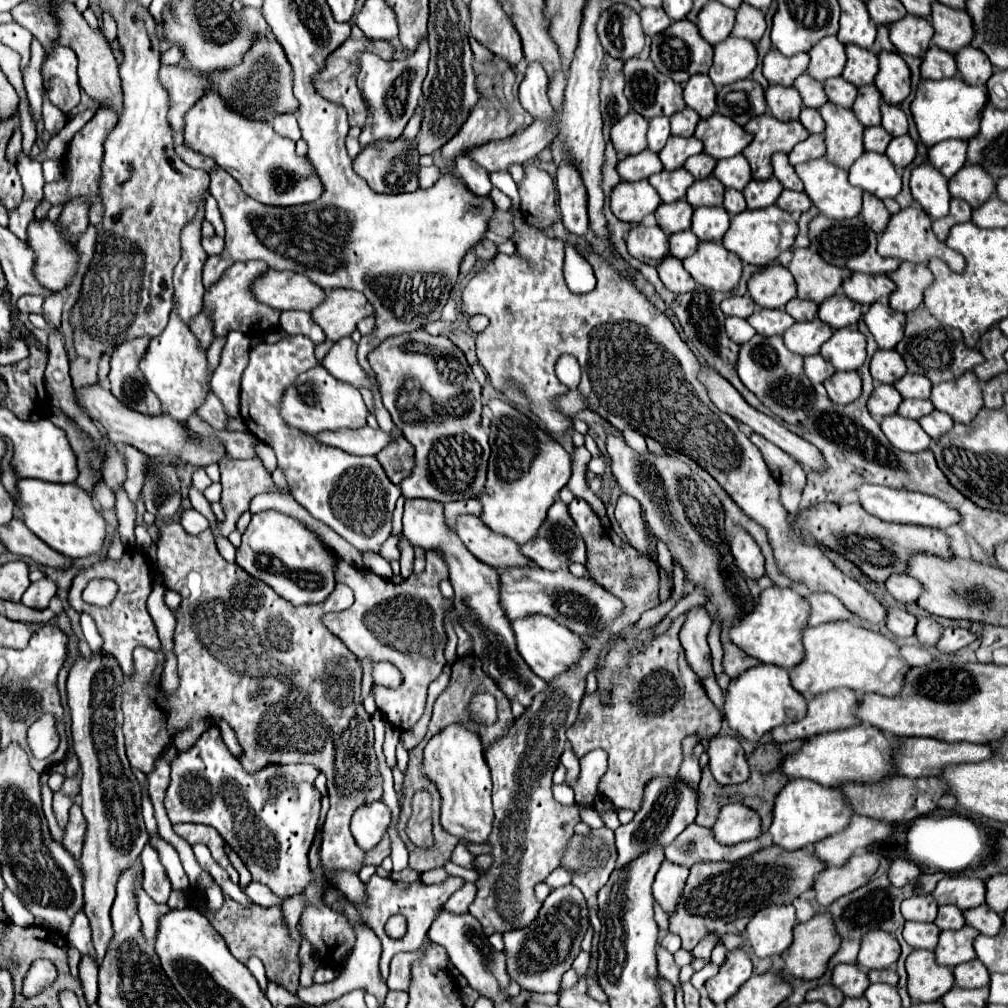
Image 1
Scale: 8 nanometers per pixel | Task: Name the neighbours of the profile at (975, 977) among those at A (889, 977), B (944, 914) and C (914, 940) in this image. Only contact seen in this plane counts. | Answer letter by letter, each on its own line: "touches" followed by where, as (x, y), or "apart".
A: apart
B: apart
C: apart

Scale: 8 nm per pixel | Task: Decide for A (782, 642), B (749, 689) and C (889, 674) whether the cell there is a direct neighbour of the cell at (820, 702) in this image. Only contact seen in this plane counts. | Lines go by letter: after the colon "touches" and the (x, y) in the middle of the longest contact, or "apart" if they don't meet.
A: apart
B: touches (792, 721)
C: touches (833, 689)

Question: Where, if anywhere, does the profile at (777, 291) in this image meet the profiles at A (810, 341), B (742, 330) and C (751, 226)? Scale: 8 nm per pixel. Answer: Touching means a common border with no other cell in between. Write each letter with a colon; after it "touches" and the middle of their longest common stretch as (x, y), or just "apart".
A: apart
B: apart
C: touches (769, 264)

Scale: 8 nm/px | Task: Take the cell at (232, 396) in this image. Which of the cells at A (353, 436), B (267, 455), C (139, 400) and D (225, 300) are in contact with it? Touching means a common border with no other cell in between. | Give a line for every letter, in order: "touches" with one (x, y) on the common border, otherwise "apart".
A: apart
B: apart
C: apart
D: touches (240, 331)

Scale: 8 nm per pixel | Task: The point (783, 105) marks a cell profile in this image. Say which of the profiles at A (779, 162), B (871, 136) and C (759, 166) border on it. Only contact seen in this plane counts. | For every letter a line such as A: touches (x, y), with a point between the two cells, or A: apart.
A: apart
B: apart
C: touches (781, 119)

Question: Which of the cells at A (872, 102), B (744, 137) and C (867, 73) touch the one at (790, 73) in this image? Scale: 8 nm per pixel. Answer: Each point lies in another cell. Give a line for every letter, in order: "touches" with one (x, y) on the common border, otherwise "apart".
A: apart
B: apart
C: apart

